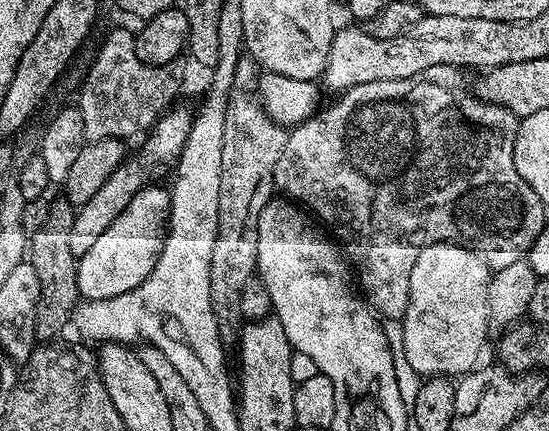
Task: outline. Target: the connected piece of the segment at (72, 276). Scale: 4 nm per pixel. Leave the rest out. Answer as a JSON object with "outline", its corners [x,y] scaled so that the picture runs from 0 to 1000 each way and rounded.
{"outline":[[[118,457],[93,462],[86,483],[82,522],[53,555],[53,606],[67,624],[67,652],[75,652],[75,680],[64,729],[64,784],[73,798],[86,800],[113,773],[131,747],[137,715],[148,698],[142,675],[140,596],[126,578],[126,531],[133,531],[138,483]]]}

